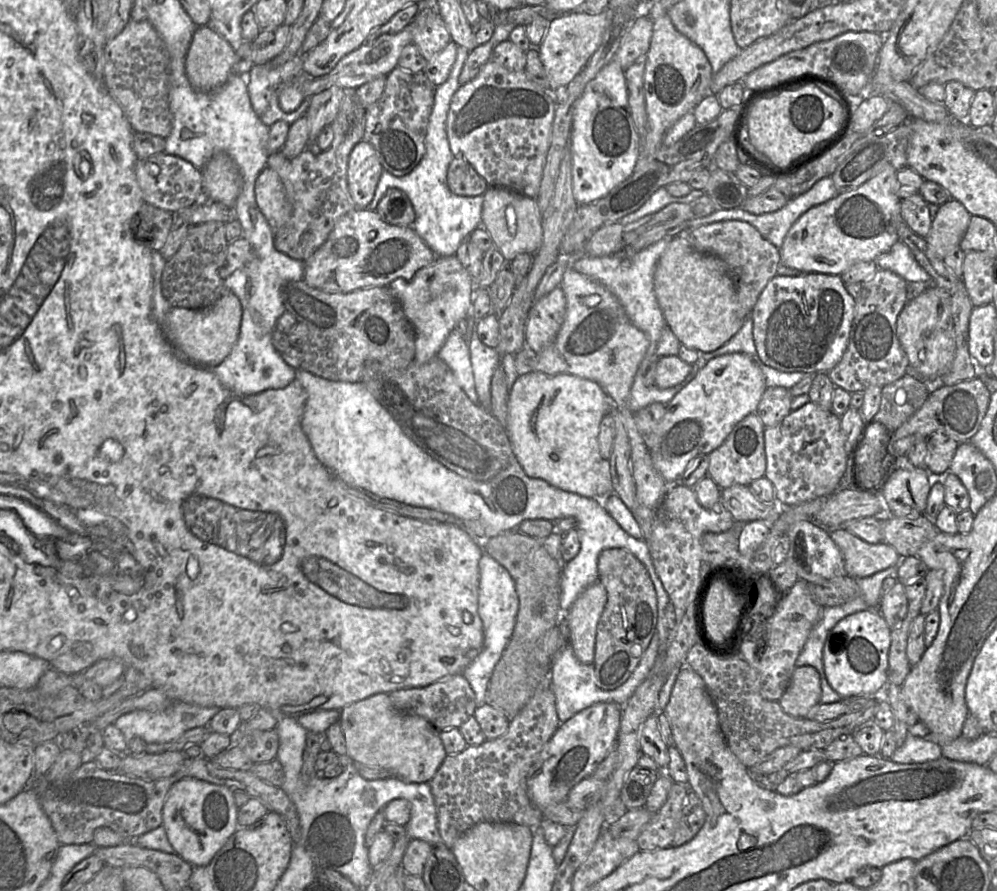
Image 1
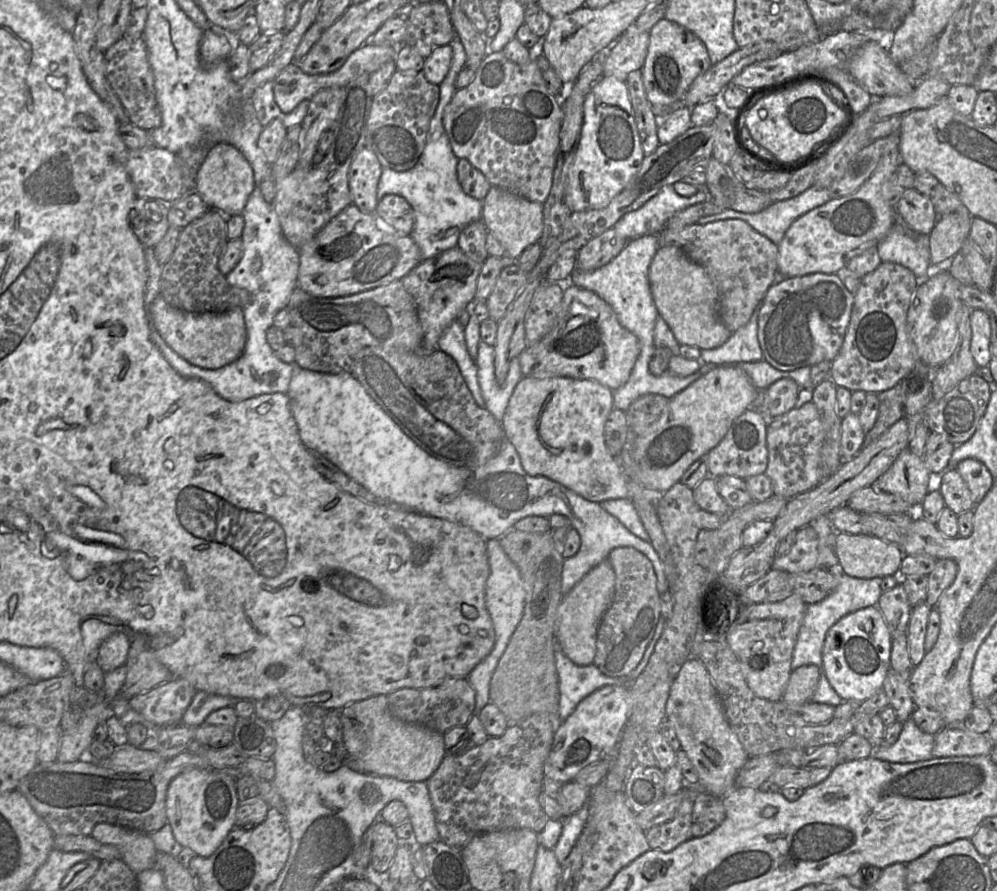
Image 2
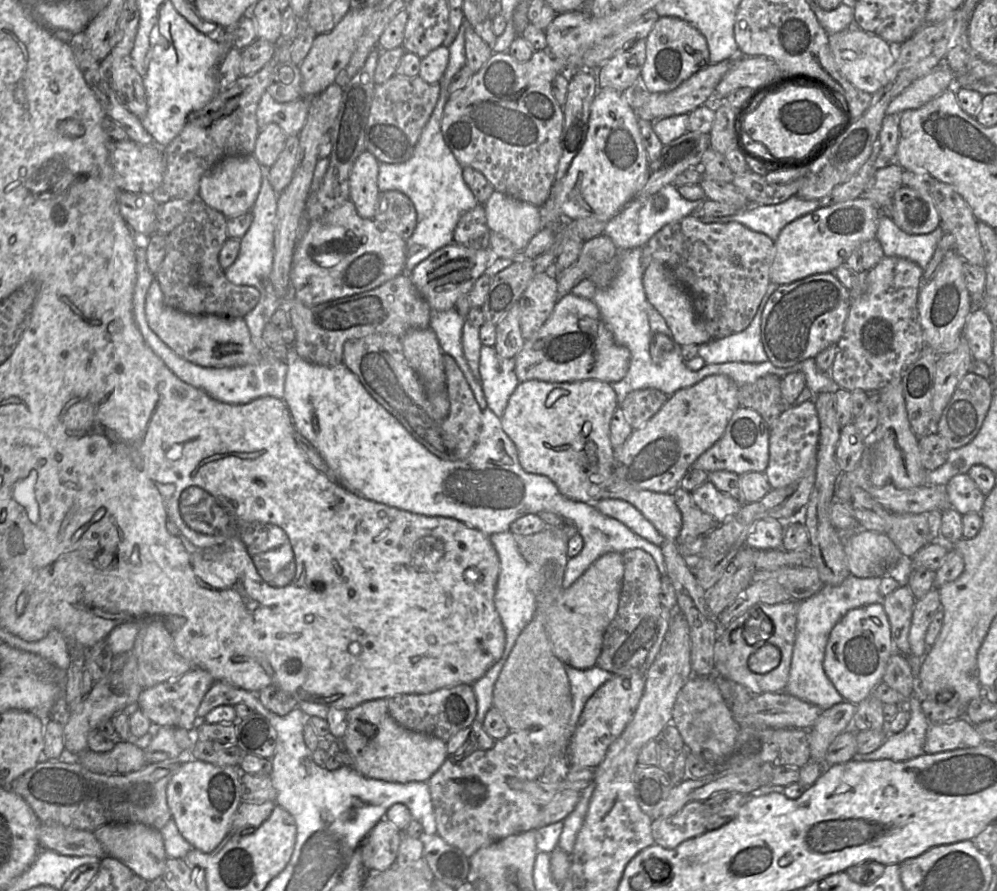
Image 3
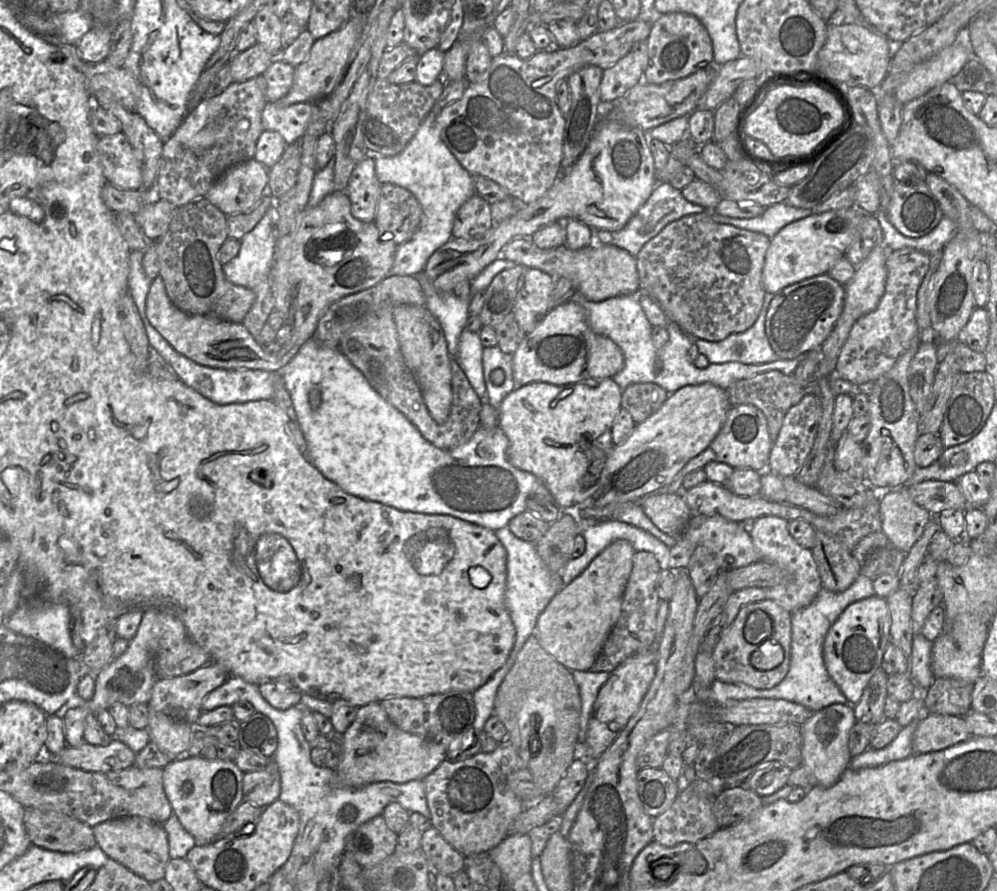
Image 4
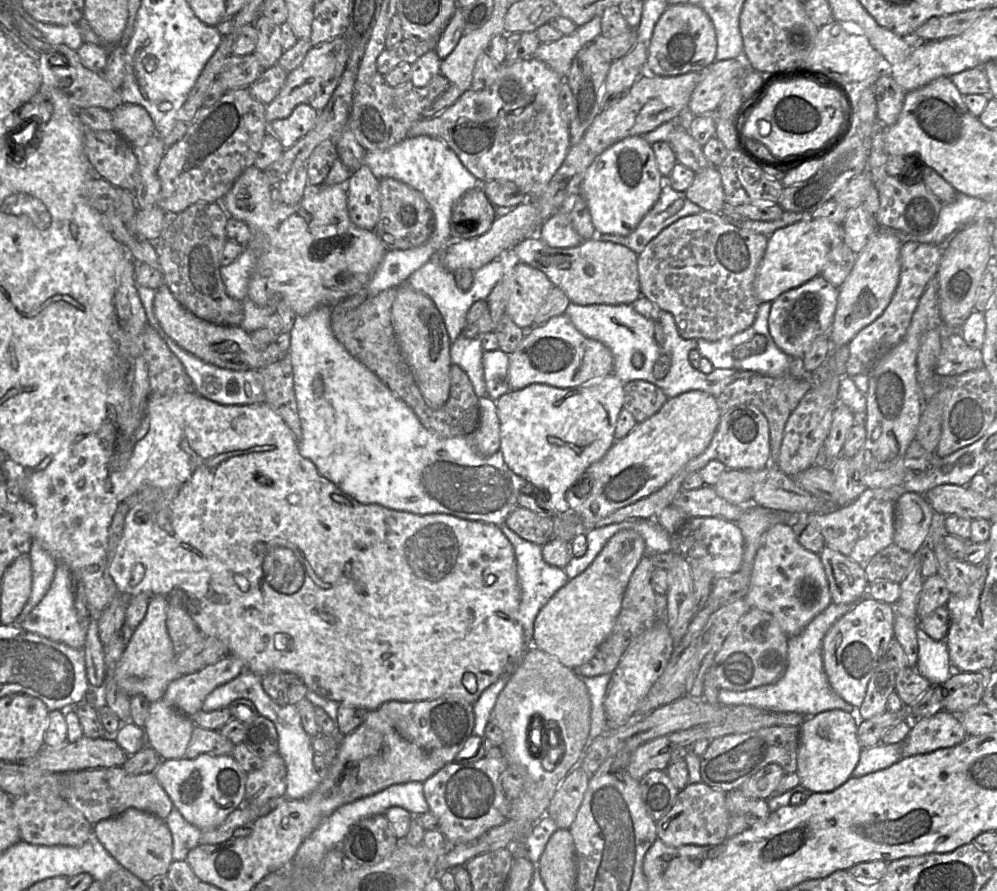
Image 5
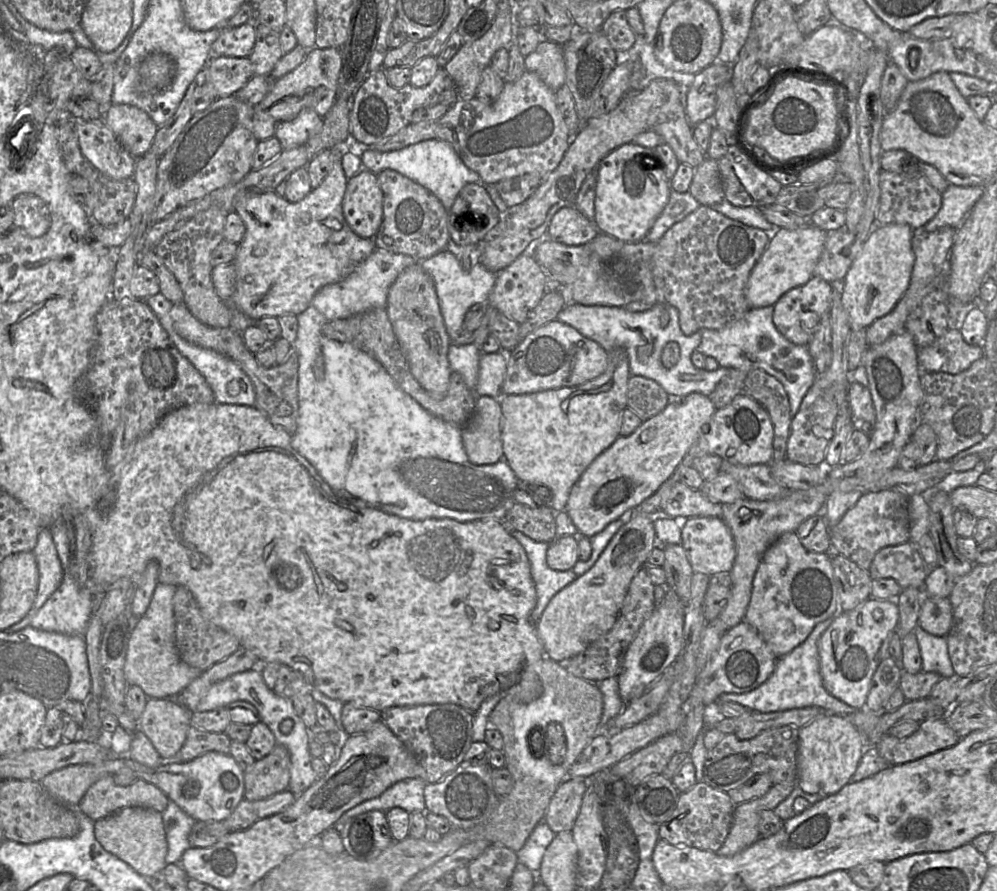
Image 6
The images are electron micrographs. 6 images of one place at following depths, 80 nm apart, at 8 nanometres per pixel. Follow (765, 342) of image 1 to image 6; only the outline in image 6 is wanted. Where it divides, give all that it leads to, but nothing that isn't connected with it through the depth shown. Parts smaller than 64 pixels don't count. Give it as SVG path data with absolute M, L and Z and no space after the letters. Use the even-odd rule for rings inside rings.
M813 275L806 284L786 292L773 306L773 323L777 330L796 345L807 345L823 316L830 313L834 286Z

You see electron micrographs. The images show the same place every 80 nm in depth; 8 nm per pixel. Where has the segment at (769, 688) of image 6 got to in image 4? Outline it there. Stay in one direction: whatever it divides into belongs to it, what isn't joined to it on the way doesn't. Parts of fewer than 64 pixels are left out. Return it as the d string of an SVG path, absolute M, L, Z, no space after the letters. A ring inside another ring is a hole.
M862 574L842 592L822 588L811 604L792 613L790 665L785 678L771 689L756 689L742 683L726 683L715 679L710 686L711 700L708 704L725 705L754 698L784 699L800 704L813 713L833 704L849 704L826 670L823 644L829 629L848 606L872 596L875 596L873 580Z

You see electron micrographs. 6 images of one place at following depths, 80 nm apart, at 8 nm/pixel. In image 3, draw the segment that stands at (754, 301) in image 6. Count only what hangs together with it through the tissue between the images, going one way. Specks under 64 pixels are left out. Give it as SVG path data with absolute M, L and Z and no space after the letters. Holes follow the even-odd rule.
M860 196L819 207L790 222L774 242L776 253L770 268L770 282L780 286L814 274L834 272L858 246L876 237L879 214L880 210L869 199Z

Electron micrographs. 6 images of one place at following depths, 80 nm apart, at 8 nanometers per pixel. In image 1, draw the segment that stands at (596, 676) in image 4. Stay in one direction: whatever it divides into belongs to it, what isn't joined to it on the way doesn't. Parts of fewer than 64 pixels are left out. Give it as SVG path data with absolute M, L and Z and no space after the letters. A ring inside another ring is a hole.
M563 614L559 623L559 629L565 644L552 662L549 678L551 689L555 695L558 718L561 723L567 721L579 711L599 702L614 702L623 706L635 692L636 688L646 679L658 655L659 635L655 632L637 667L626 681L614 689L602 689L595 683L594 665L581 663L576 658L571 644L569 624Z

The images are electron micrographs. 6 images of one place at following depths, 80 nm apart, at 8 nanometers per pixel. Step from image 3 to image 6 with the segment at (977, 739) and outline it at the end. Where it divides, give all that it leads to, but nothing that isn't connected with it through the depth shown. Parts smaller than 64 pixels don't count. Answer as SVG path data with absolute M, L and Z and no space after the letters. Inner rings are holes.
M944 717L922 721L919 728L912 735L903 739L896 738L888 733L872 747L875 747L879 755L888 761L890 765L899 765L950 748L956 745L960 739L960 736L948 726Z

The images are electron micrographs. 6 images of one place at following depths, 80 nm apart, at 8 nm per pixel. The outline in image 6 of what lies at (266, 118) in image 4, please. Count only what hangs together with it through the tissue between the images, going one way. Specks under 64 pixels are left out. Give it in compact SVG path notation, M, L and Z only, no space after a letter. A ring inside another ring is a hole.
M305 108L291 121L280 122L275 129L275 137L283 149L292 149L305 144L318 134L323 127L323 119L314 110Z

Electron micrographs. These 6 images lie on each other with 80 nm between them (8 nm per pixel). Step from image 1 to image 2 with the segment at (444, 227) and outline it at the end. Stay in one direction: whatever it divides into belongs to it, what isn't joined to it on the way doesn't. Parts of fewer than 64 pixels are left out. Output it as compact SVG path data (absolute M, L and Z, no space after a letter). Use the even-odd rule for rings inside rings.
M457 37L450 44L453 49L452 62L445 79L439 84L439 103L430 121L425 148L417 163L407 171L383 168L377 190L377 195L380 195L377 197L379 201L387 194L397 194L404 197L412 206L414 227L410 236L418 245L422 260L458 247L462 229L474 221L482 220L482 201L467 195L458 181L458 158L453 153L443 124L444 110L457 90L455 86L457 75L467 60L464 46Z

